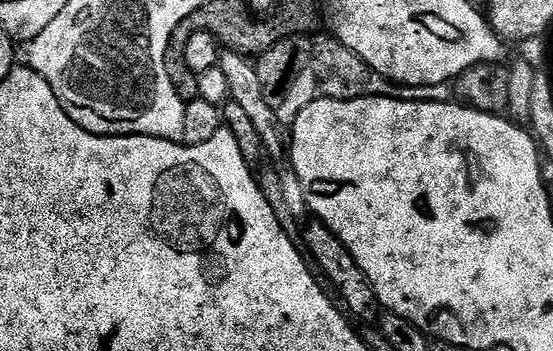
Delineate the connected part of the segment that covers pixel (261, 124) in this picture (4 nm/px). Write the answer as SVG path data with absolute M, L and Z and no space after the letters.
M223 50L221 54L219 54L217 67L222 70L222 76L226 79L226 84L230 90L230 99L236 105L240 105L240 109L244 109L244 114L247 115L249 120L252 121L256 128L256 133L258 133L260 136L263 154L267 157L268 163L270 159L269 166L275 172L277 172L278 176L280 177L280 183L283 186L284 202L287 204L287 210L291 214L292 218L299 221L305 220L307 218L305 215L308 215L306 198L303 197L303 189L299 184L299 178L296 177L294 167L290 163L289 148L285 143L284 135L282 139L283 128L279 125L277 110L268 105L267 99L263 95L263 90L260 86L260 79L255 64L251 62L249 58L237 55L235 51Z

